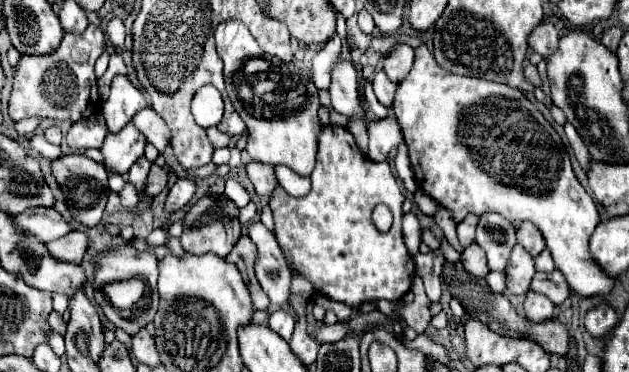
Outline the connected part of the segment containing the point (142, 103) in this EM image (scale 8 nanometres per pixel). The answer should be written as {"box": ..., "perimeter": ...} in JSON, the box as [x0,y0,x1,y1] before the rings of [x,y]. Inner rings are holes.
{"box":[103,76,149,134],"perimeter":[[[115,76],[111,84],[111,94],[107,102],[103,104],[103,116],[107,122],[107,130],[111,134],[123,130],[123,126],[143,108],[147,108],[149,102],[145,96],[129,82],[129,78]]]}

